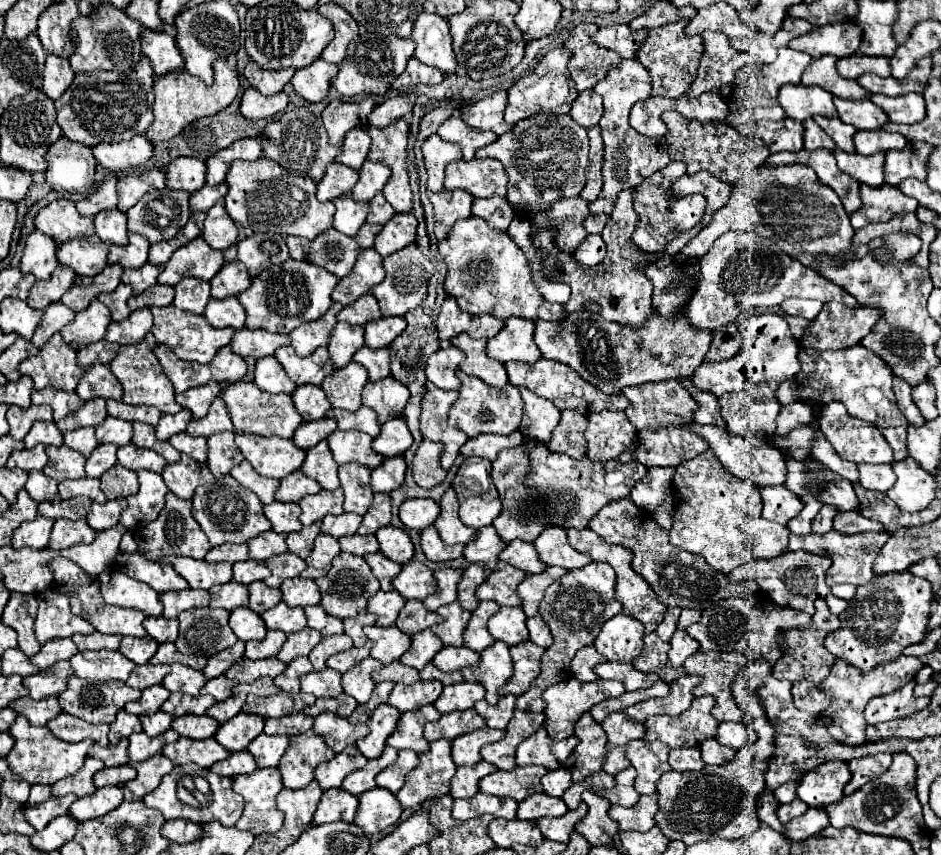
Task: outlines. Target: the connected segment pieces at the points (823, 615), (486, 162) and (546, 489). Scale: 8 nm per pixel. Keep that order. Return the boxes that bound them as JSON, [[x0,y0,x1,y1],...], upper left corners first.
[[772,599,840,685],[444,159,506,199],[520,437,646,529]]

